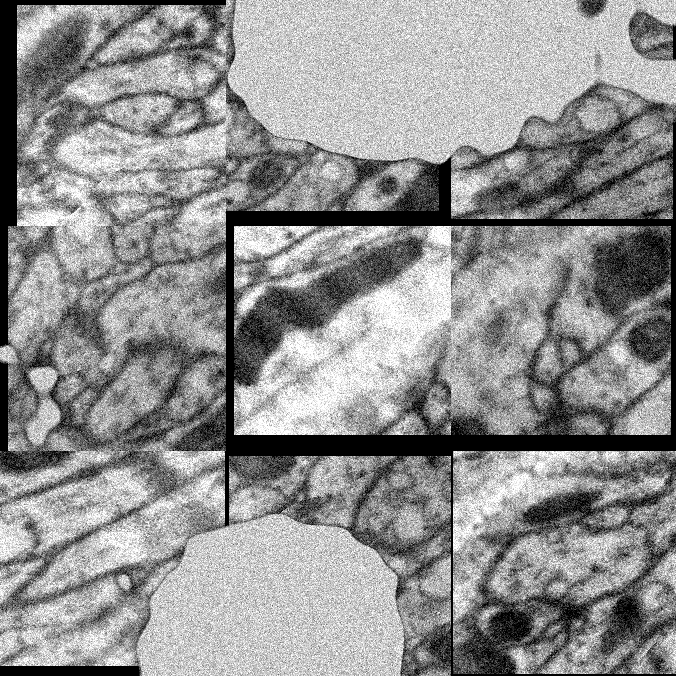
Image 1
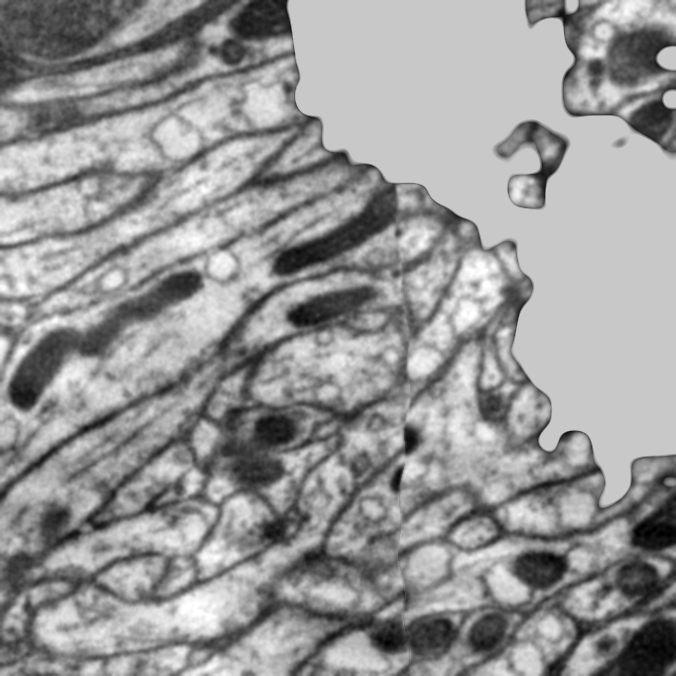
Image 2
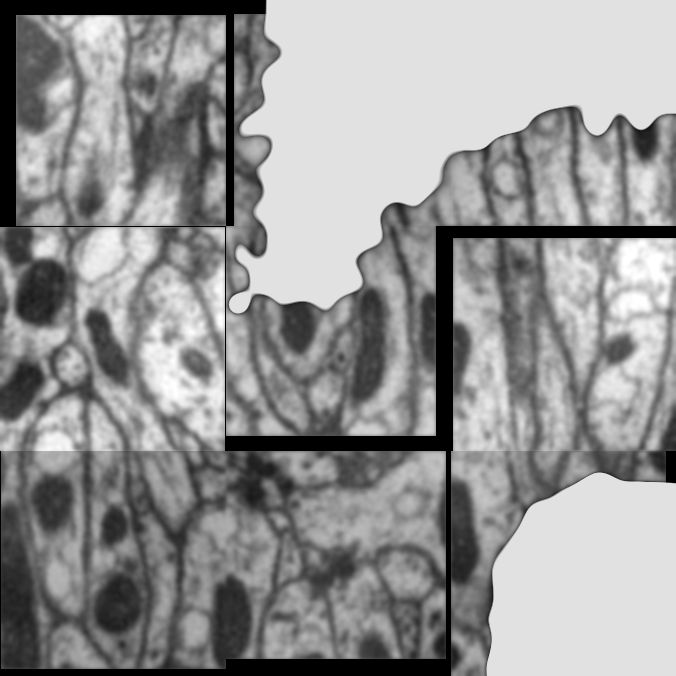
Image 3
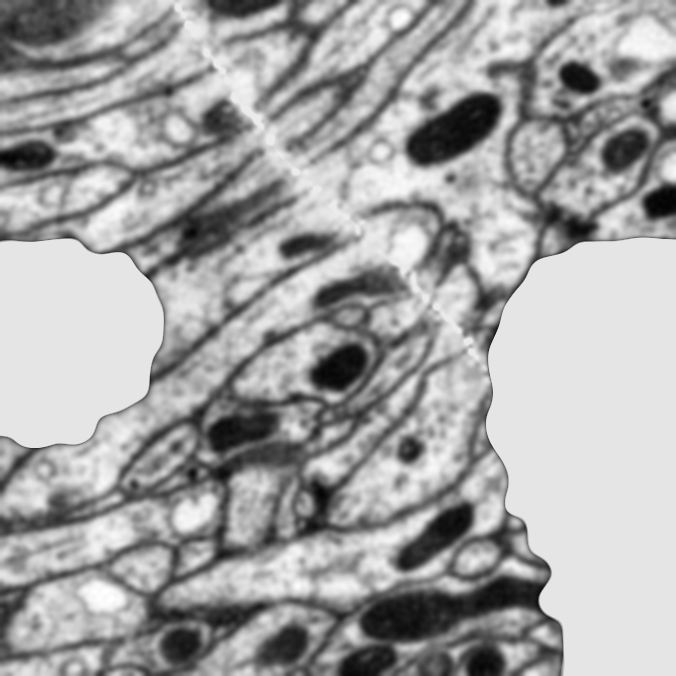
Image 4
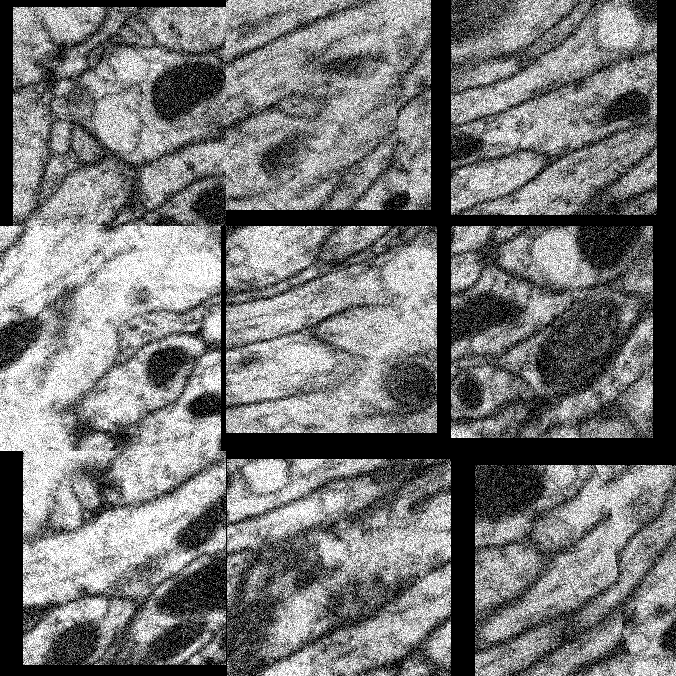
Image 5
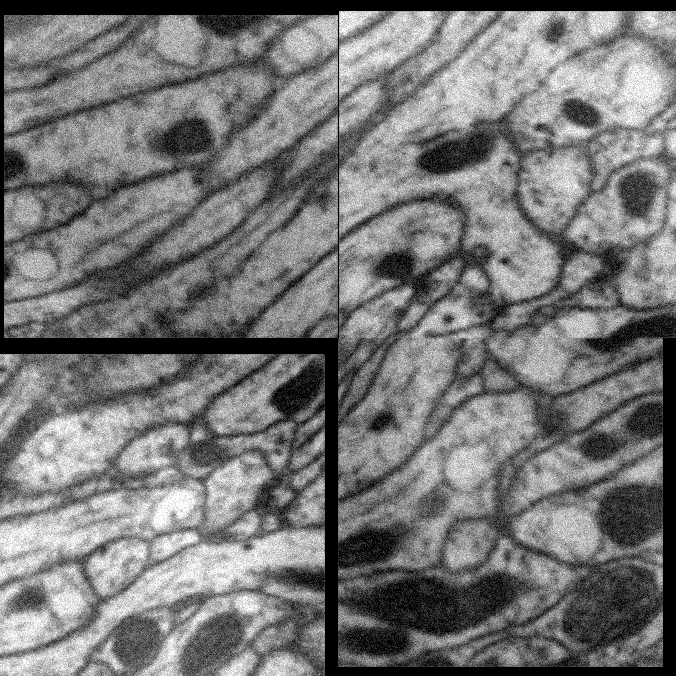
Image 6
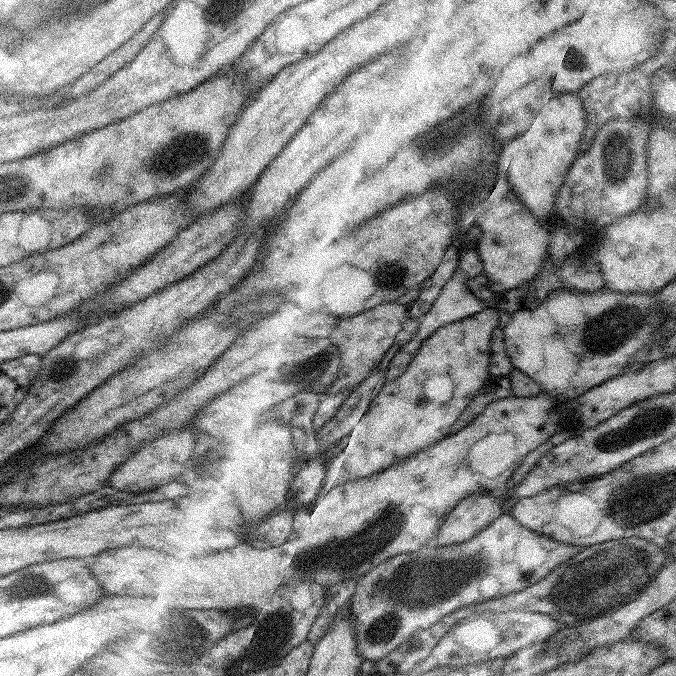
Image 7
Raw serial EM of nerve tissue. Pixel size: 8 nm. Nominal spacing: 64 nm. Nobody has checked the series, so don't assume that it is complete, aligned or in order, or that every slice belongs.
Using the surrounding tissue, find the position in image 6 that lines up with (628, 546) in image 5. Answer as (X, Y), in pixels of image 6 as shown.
(389, 78)

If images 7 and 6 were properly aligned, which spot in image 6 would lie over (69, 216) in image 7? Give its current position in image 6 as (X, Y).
(60, 195)

